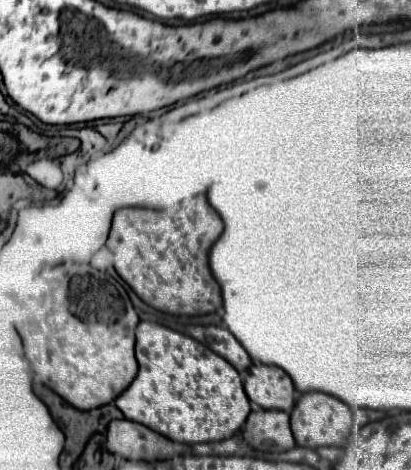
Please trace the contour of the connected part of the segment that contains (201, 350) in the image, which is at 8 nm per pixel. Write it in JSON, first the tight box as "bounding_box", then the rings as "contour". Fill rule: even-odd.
{"bounding_box":[115,322,251,444],"contour":[[[139,322],[135,356],[139,372],[131,386],[115,398],[127,420],[139,422],[173,442],[197,444],[225,440],[241,430],[251,408],[239,372],[201,342],[171,332],[161,324]]]}

